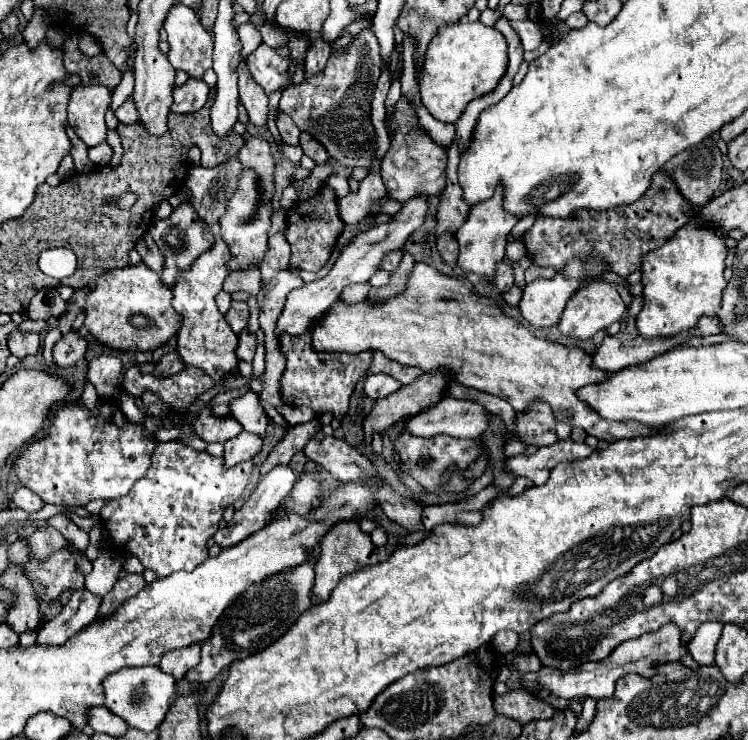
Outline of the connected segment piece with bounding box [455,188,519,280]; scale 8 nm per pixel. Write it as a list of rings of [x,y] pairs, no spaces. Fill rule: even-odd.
[[[499,188],[499,192],[495,192],[489,200],[471,206],[465,224],[455,234],[457,240],[459,240],[459,260],[457,260],[457,264],[467,272],[475,272],[475,274],[479,274],[487,280],[493,280],[495,266],[505,256],[507,236],[511,234],[511,228],[517,224],[517,220],[519,218],[511,216],[511,212],[503,212],[503,188]]]

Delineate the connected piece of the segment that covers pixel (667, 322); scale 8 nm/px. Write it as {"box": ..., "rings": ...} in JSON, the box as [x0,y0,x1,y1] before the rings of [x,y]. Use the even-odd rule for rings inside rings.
{"box":[637,216,725,338],"rings":[[[695,216],[689,226],[675,232],[667,244],[649,252],[643,258],[643,298],[645,306],[637,316],[637,330],[645,338],[677,336],[683,330],[695,328],[703,314],[713,316],[719,310],[721,294],[725,288],[725,236],[719,236],[705,226],[697,224]]]}

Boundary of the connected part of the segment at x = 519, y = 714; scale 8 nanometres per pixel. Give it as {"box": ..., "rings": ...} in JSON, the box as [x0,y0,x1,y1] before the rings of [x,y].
{"box":[495,688,555,724],"rings":[[[523,688],[509,690],[507,694],[497,696],[495,710],[499,714],[519,720],[521,724],[527,724],[527,722],[539,720],[539,718],[551,718],[551,714],[555,712],[551,704],[539,700],[533,692],[523,690]]]}

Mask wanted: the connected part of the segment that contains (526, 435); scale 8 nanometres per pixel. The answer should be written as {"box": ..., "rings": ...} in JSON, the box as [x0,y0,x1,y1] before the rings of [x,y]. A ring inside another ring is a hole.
{"box":[517,404,557,446],"rings":[[[535,404],[527,414],[517,414],[517,432],[527,444],[549,446],[557,442],[555,416],[549,404]]]}

